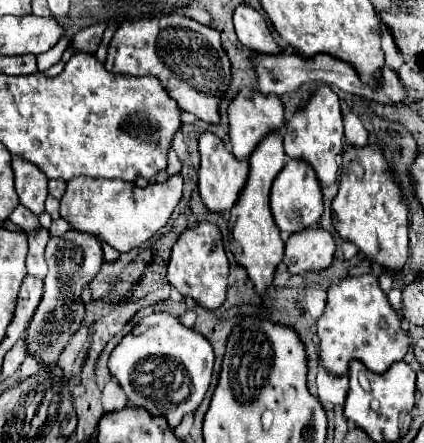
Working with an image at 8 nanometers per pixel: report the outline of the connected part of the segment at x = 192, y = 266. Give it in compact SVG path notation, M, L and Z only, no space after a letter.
M199 223L193 229L181 233L179 241L173 247L171 261L167 267L167 281L183 295L197 301L201 307L213 311L225 301L227 293L227 277L229 277L229 261L223 249L221 233L213 223Z

